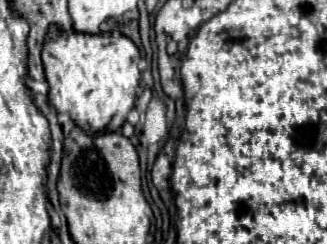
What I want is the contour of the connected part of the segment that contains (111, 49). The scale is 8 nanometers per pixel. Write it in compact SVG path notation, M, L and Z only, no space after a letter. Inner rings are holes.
M52 27L48 43L42 51L46 81L50 83L48 103L58 113L68 113L70 119L88 135L102 131L118 131L128 111L134 107L136 89L140 85L140 51L124 35L84 35L84 33L62 33Z

